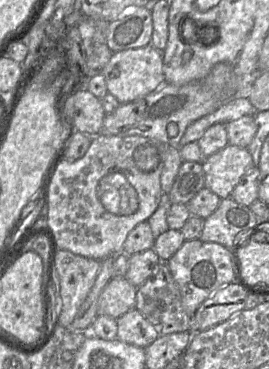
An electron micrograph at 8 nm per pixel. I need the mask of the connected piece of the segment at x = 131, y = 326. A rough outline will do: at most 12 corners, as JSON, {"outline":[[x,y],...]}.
{"outline":[[136,308],[116,321],[117,338],[146,348],[159,336]]}

